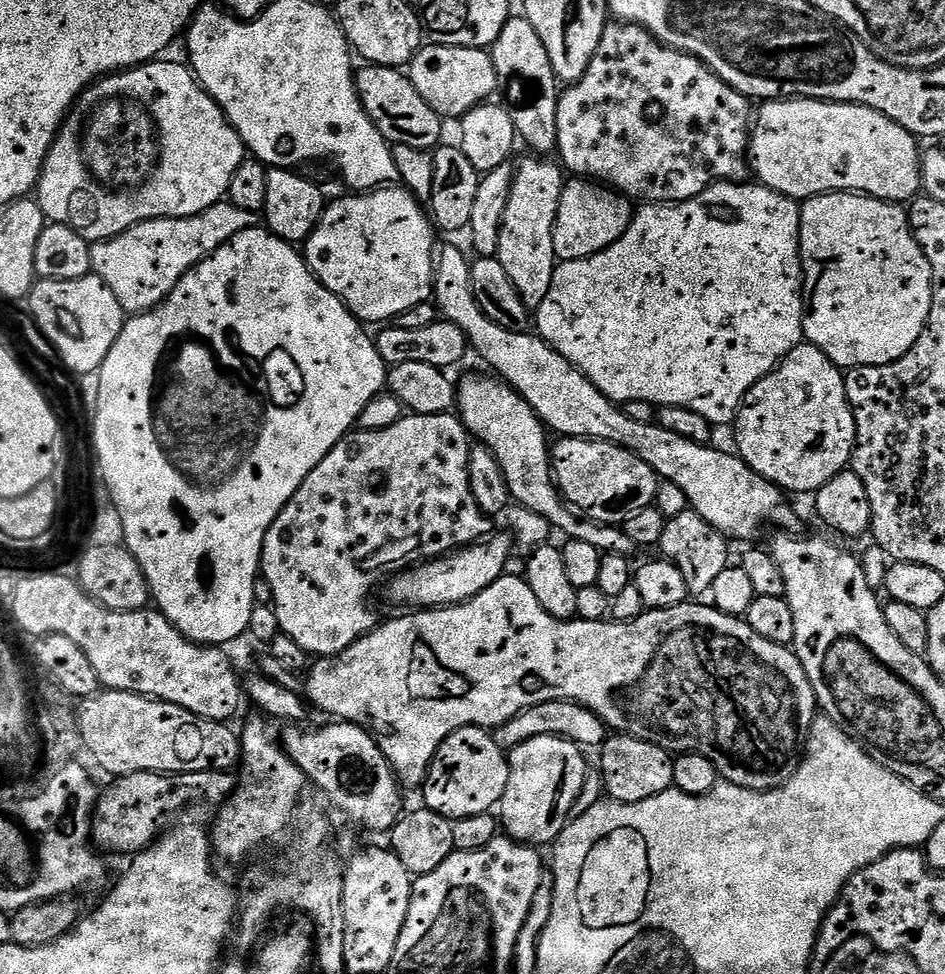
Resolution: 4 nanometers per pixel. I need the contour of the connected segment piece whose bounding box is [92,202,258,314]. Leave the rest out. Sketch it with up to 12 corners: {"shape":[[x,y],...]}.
{"shape":[[221,202],[92,244],[125,313],[156,308],[196,264],[257,227]]}

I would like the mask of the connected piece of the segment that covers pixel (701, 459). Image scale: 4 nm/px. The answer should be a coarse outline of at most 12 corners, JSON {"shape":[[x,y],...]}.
{"shape":[[460,248],[434,303],[560,438],[630,450],[729,541],[795,529],[739,455],[634,422],[539,335],[482,314]]}

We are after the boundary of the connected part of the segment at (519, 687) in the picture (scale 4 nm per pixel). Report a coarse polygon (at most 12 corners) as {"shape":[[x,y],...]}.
{"shape":[[519,575],[317,659],[405,789],[458,729],[572,700],[782,787],[791,647],[704,602],[559,620]]}

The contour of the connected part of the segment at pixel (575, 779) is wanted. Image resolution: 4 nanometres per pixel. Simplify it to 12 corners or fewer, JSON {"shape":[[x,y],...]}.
{"shape":[[530,738],[507,753],[498,820],[555,845],[590,771],[579,744]]}

